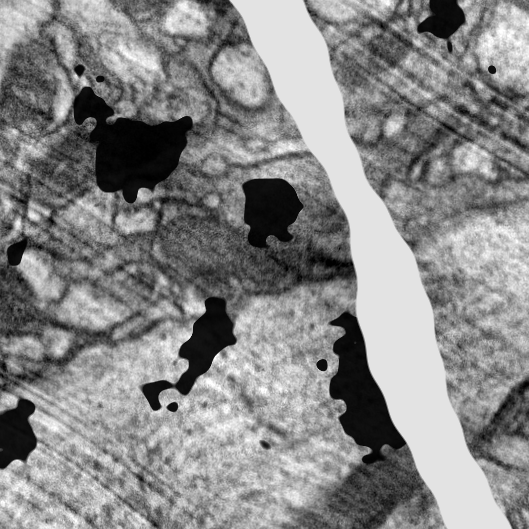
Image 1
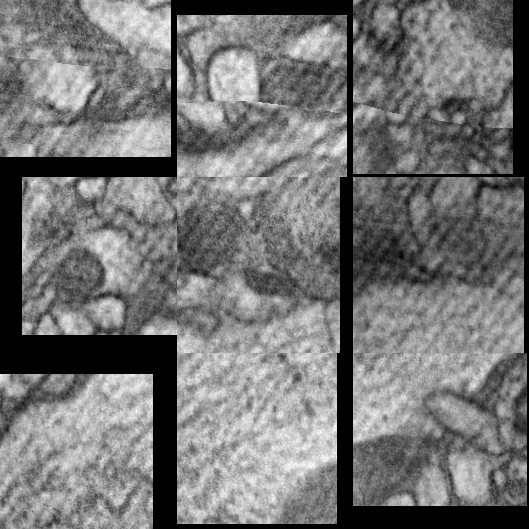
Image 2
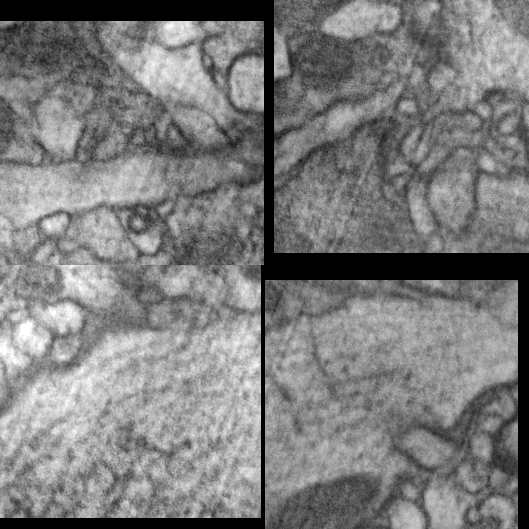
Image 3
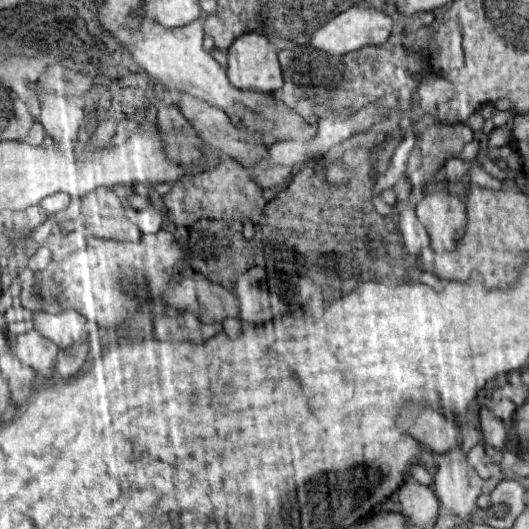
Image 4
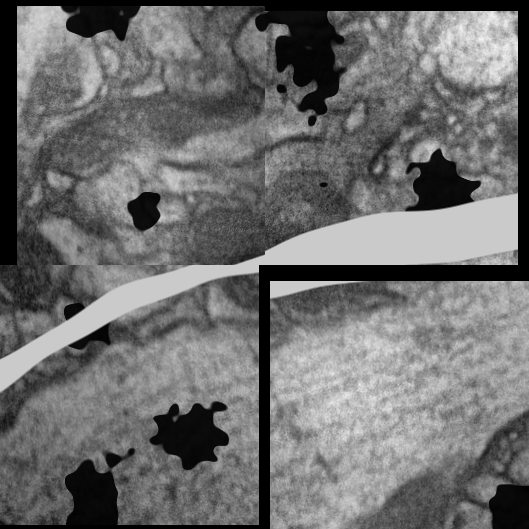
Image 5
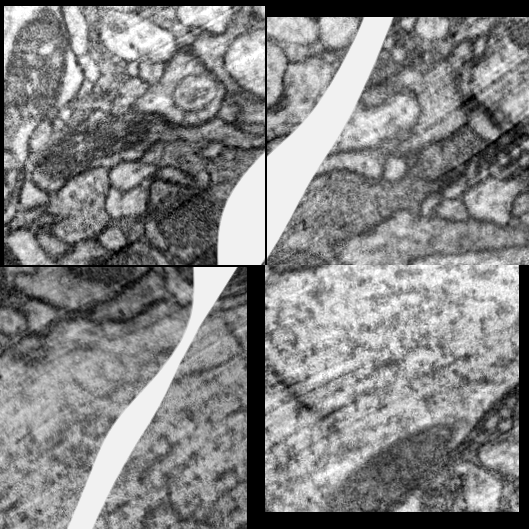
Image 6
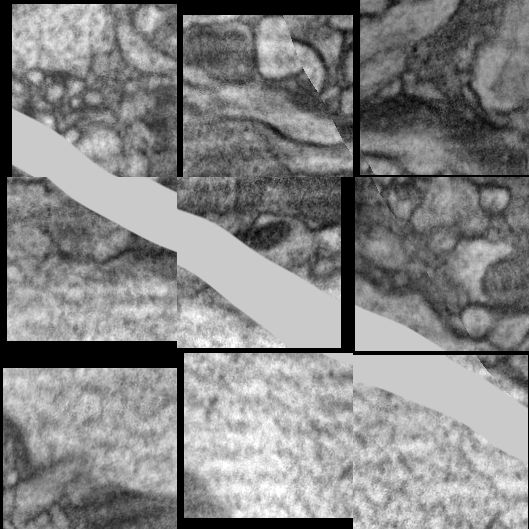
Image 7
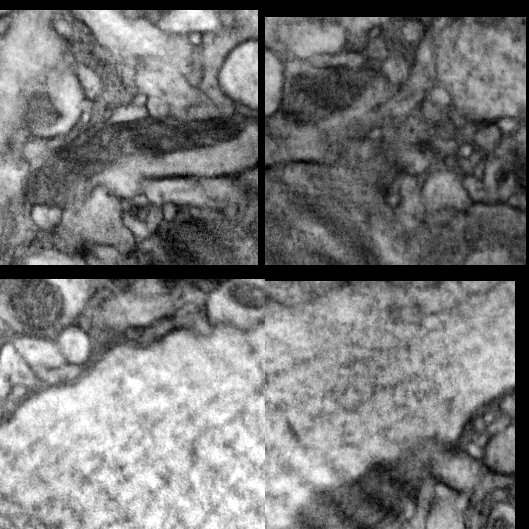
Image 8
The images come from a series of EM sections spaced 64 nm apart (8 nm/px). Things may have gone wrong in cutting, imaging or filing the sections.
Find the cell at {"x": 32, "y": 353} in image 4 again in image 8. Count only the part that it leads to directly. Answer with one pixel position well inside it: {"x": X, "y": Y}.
{"x": 40, "y": 353}

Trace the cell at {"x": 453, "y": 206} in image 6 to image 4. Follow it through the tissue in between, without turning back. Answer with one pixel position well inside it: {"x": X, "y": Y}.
{"x": 415, "y": 239}

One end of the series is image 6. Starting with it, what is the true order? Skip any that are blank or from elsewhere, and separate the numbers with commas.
6, 1, 5, 8, 7, 2, 3, 4

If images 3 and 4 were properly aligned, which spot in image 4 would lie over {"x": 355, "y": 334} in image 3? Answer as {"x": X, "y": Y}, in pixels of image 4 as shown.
{"x": 367, "y": 319}

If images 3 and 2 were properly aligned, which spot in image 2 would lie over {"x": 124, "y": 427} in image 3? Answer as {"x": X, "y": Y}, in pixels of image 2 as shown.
{"x": 120, "y": 460}

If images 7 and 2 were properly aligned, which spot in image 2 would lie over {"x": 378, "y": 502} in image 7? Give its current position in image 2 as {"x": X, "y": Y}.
{"x": 118, "y": 506}

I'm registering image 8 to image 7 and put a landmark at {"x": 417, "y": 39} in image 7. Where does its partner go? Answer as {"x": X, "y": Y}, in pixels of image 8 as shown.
{"x": 132, "y": 64}

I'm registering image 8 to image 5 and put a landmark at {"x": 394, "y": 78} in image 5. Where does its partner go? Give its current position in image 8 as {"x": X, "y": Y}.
{"x": 409, "y": 106}

